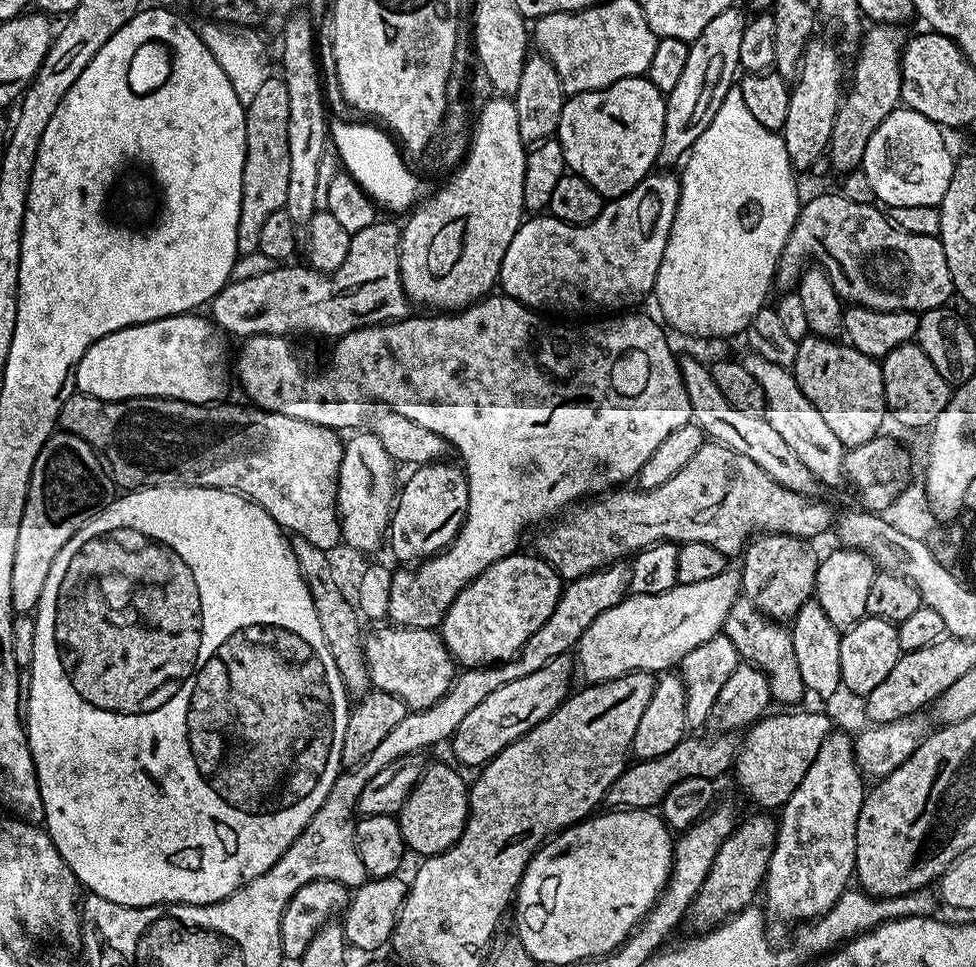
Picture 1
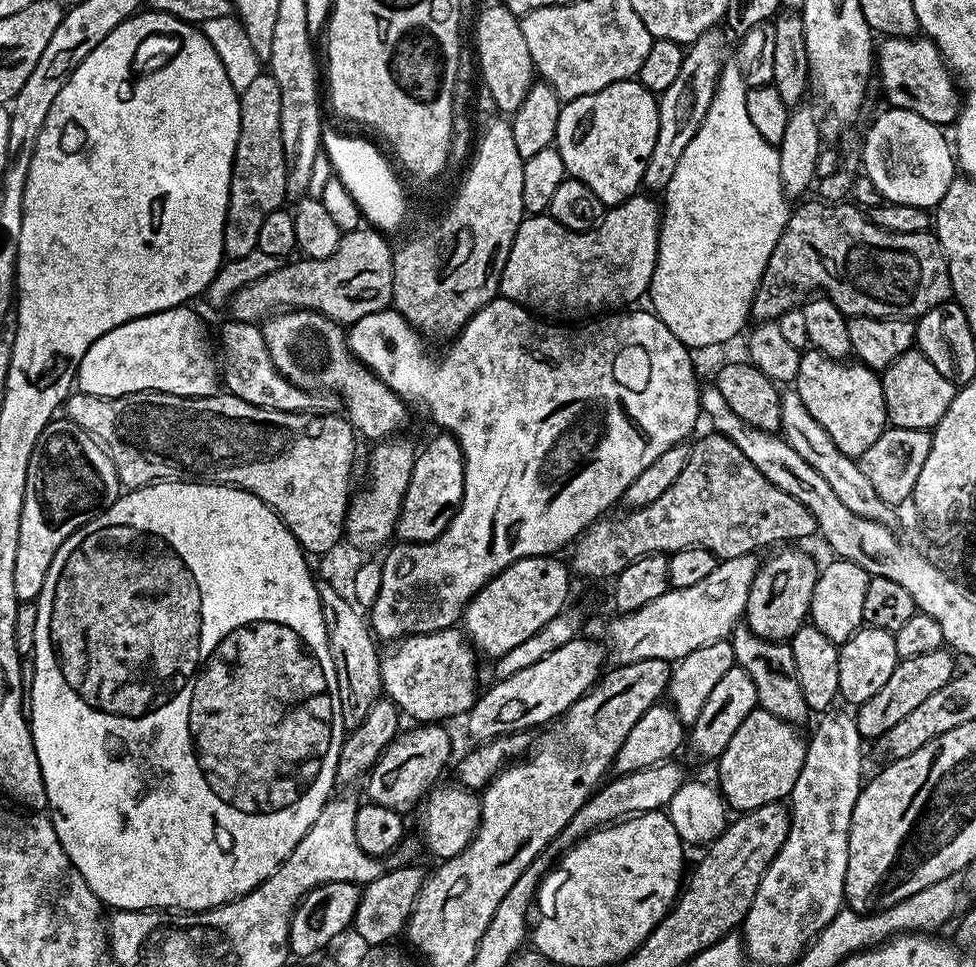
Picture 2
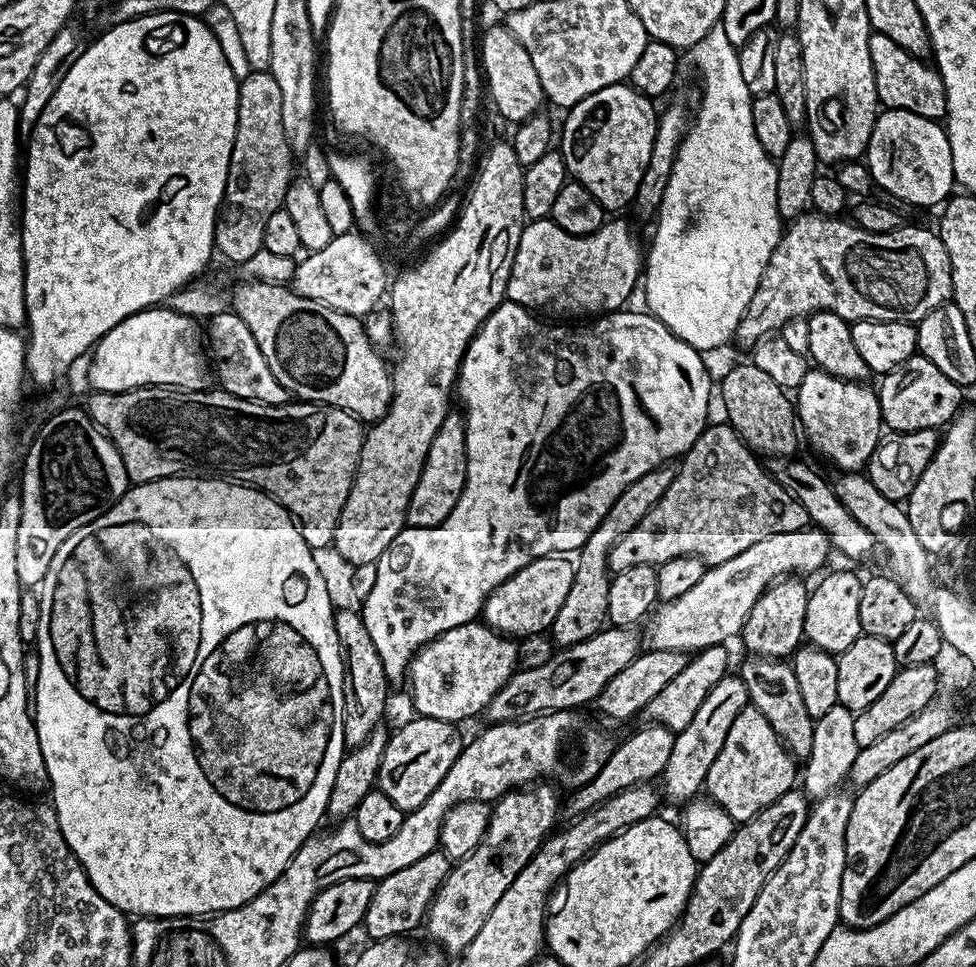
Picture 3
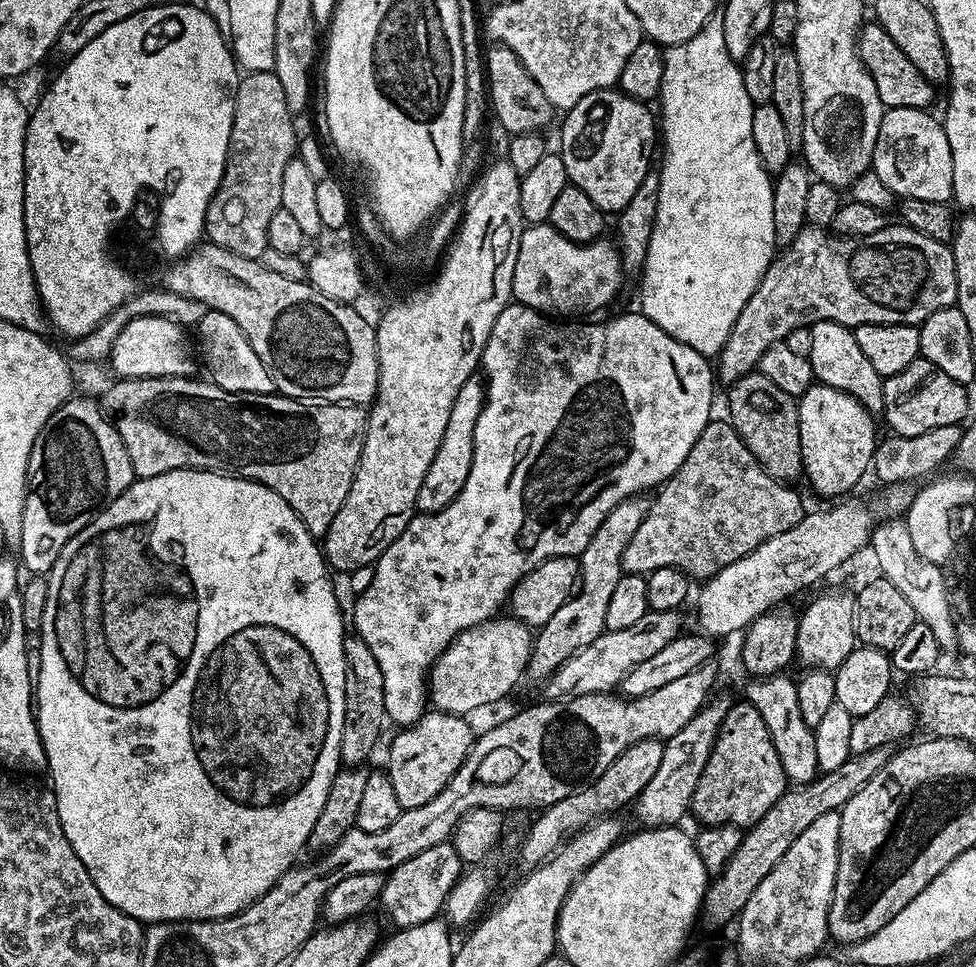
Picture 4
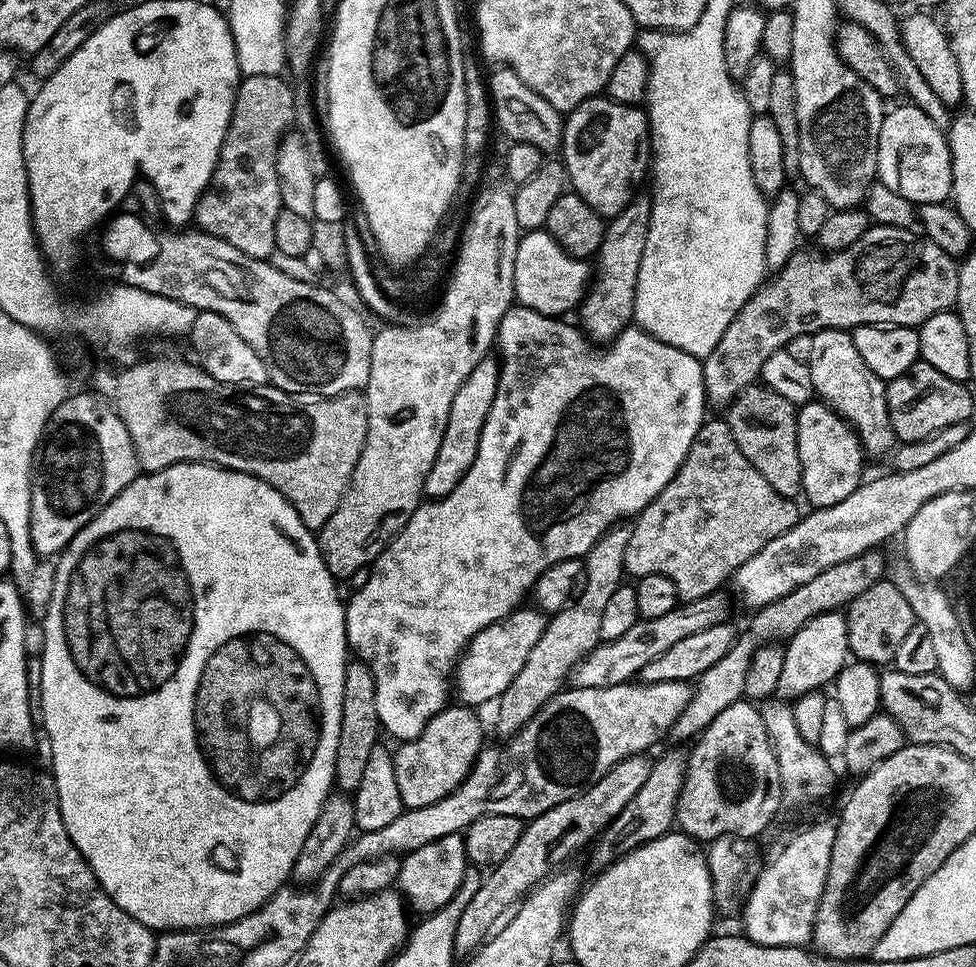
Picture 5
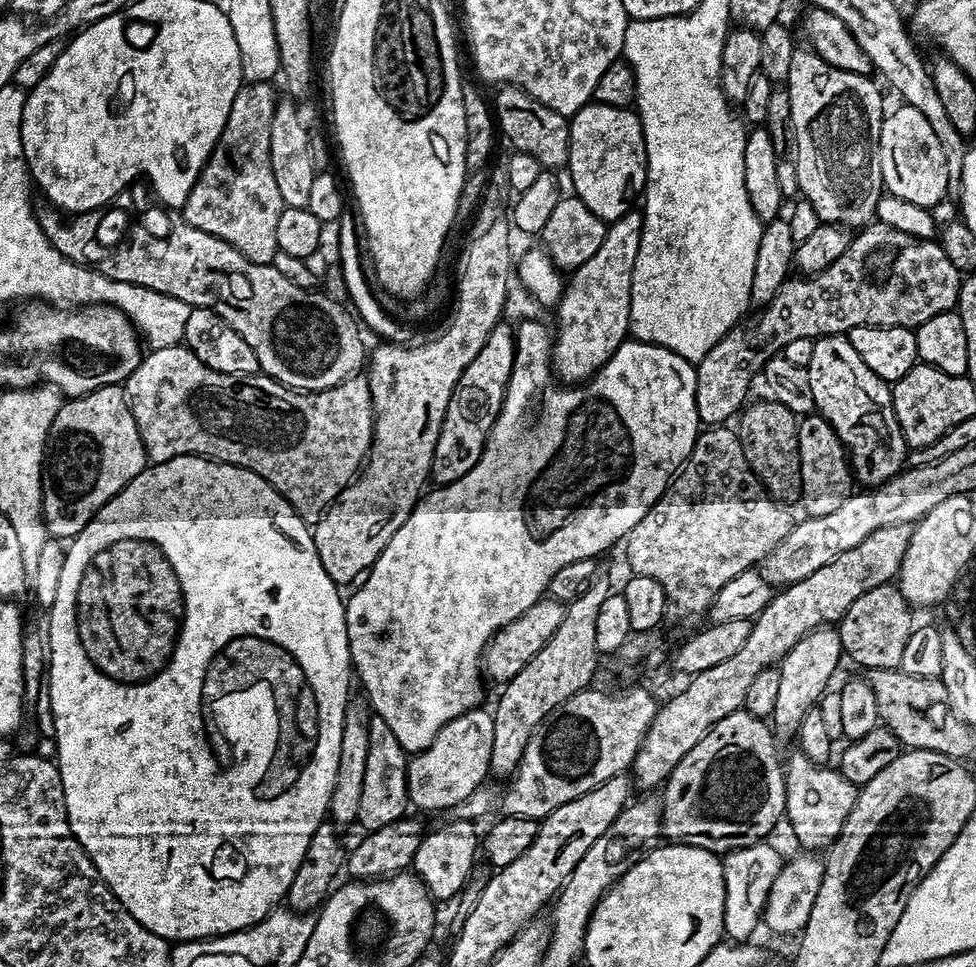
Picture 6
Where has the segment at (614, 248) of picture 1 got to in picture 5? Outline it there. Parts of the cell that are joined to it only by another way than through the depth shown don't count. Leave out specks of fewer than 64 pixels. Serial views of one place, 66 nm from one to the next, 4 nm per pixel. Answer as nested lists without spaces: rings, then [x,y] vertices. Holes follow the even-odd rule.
[[[528,230],[521,235],[514,254],[514,300],[519,307],[563,317],[571,308],[572,311],[579,309],[589,287],[590,264],[587,259],[562,250],[546,230]]]

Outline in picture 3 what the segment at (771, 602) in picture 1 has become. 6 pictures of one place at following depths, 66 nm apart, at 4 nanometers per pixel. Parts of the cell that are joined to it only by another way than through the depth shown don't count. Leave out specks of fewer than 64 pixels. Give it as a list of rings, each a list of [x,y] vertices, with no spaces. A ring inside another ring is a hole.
[[[781,578],[770,585],[754,602],[744,623],[742,641],[748,654],[755,654],[769,660],[784,660],[791,657],[797,648],[805,643],[804,623],[806,602],[810,591],[800,578]]]

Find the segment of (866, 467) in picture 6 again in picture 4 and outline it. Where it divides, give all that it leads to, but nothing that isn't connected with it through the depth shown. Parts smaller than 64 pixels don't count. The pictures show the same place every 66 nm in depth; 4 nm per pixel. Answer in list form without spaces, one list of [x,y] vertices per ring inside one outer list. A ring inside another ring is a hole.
[[[829,320],[811,325],[811,329],[814,343],[810,345],[810,354],[807,358],[812,364],[813,377],[834,390],[850,394],[867,412],[883,413],[884,380],[878,374],[878,370],[870,366],[866,354],[862,354],[855,331],[845,324],[835,324]]]

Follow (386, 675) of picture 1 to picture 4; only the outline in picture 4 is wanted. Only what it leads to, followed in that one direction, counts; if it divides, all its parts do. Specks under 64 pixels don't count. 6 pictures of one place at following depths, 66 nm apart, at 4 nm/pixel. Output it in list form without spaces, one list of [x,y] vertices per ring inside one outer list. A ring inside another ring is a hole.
[[[510,616],[492,617],[477,626],[468,627],[448,644],[446,650],[432,664],[428,675],[429,701],[440,712],[468,716],[480,708],[494,704],[506,697],[527,673],[532,653],[533,633],[528,625]]]

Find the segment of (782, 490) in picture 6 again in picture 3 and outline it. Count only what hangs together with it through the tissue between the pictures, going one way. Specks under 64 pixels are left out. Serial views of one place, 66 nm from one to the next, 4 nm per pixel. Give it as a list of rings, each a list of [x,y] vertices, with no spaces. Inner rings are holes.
[[[750,362],[736,364],[721,380],[718,380],[718,400],[724,403],[724,412],[727,423],[732,425],[732,429],[744,439],[745,444],[753,452],[761,457],[767,458],[792,458],[797,455],[796,447],[802,441],[801,433],[798,431],[798,417],[794,407],[794,400],[791,395],[778,382],[774,382],[764,371],[758,370]]]

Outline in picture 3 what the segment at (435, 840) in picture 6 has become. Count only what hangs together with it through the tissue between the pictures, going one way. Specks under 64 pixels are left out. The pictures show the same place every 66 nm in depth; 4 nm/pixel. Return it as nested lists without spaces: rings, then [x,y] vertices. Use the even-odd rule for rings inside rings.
[[[437,850],[426,854],[426,858],[418,858],[411,866],[397,870],[378,881],[374,890],[374,898],[370,898],[370,906],[364,915],[363,931],[368,931],[368,940],[375,941],[391,936],[407,937],[416,927],[425,923],[428,907],[436,897],[436,891],[446,882],[449,872],[454,867],[453,861]]]

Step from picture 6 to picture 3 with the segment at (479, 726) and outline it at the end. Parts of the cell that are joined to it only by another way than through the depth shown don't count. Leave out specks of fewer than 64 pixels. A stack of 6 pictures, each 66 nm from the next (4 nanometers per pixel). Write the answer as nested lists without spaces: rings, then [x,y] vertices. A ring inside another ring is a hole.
[[[419,715],[413,719],[389,735],[376,779],[378,791],[386,794],[386,798],[405,814],[418,810],[418,806],[438,790],[438,782],[446,778],[462,747],[460,728],[455,723]]]

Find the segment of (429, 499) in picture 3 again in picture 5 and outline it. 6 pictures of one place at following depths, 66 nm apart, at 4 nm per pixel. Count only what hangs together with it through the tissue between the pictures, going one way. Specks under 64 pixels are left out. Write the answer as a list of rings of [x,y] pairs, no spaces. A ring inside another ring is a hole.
[[[485,358],[482,362],[478,362],[478,366],[474,366],[474,370],[470,370],[470,378],[466,378],[458,394],[454,394],[454,406],[450,406],[450,418],[442,434],[442,446],[438,446],[434,466],[430,466],[430,474],[426,474],[425,497],[439,498],[450,494],[450,490],[454,490],[454,486],[462,482],[466,470],[474,466],[474,454],[478,454],[482,426],[490,414],[490,406],[494,406],[494,394],[498,390],[499,377],[500,364],[495,359]]]

